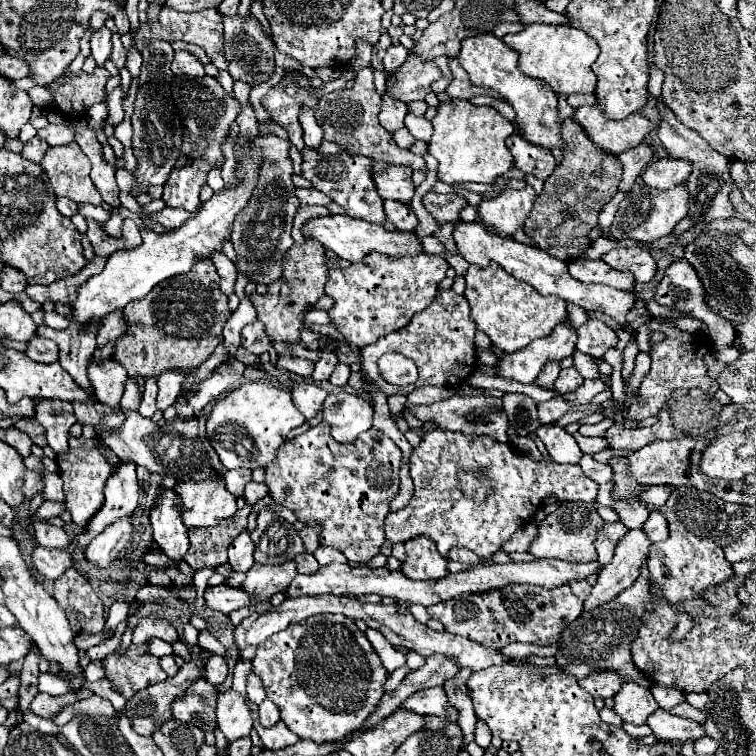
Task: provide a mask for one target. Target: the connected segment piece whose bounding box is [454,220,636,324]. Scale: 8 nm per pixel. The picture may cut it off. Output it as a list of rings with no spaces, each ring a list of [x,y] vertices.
[[[458,220],[456,228],[454,228],[454,242],[458,246],[458,252],[466,258],[466,262],[476,264],[476,266],[488,266],[488,262],[498,262],[506,272],[510,272],[512,276],[526,280],[528,284],[532,284],[538,294],[542,296],[558,296],[562,300],[568,300],[584,310],[600,310],[612,318],[616,318],[620,324],[624,324],[626,314],[632,310],[634,302],[636,302],[636,294],[628,292],[628,290],[616,290],[616,288],[608,288],[608,286],[598,286],[598,284],[584,284],[580,280],[574,280],[568,270],[566,270],[566,262],[548,256],[548,252],[532,248],[528,244],[520,244],[514,238],[502,238],[496,234],[490,234],[484,224],[480,222],[464,222]]]

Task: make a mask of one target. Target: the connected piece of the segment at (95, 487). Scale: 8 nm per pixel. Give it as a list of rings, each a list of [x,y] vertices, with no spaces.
[[[70,438],[70,452],[58,454],[58,474],[64,480],[64,504],[72,516],[72,522],[80,528],[86,528],[100,506],[104,506],[104,484],[112,474],[112,464],[100,452],[96,440]]]

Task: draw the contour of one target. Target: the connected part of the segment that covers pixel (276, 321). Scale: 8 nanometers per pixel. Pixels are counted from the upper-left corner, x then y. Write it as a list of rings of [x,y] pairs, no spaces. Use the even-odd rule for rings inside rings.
[[[304,236],[302,244],[294,244],[282,258],[282,276],[268,284],[266,294],[250,294],[250,300],[256,308],[258,320],[264,324],[264,332],[268,334],[272,348],[278,356],[292,356],[290,344],[300,346],[300,334],[304,330],[312,330],[304,326],[306,314],[312,306],[324,296],[324,286],[328,282],[330,268],[326,266],[326,248],[312,236]]]

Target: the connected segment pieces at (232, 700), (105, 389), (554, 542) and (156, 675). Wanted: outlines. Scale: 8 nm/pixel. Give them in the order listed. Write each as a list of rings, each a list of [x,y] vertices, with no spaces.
[[[232,688],[218,694],[216,718],[218,718],[218,728],[222,730],[228,742],[234,742],[242,736],[250,736],[254,728],[252,710],[248,706],[246,696],[242,696],[240,692],[234,692]]]
[[[92,358],[92,362],[88,364],[88,378],[98,400],[110,408],[116,408],[116,412],[112,412],[112,416],[104,420],[102,430],[120,428],[120,412],[122,412],[120,398],[126,384],[126,368],[122,364],[116,364],[114,358],[98,360],[98,362]]]
[[[564,504],[556,512],[548,514],[538,530],[538,538],[532,542],[530,550],[536,558],[558,558],[566,562],[592,562],[596,560],[596,534],[604,528],[604,520],[594,504]]]
[[[132,644],[128,654],[124,656],[120,656],[118,652],[110,654],[104,660],[104,666],[106,676],[112,680],[112,686],[122,692],[124,698],[130,698],[138,690],[166,680],[166,672],[160,668],[158,658],[148,654],[146,644]]]

